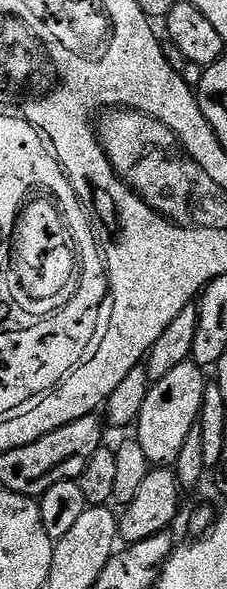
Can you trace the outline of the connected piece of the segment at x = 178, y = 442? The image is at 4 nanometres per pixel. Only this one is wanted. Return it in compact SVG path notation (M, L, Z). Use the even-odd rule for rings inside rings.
M188 362L169 370L165 378L154 381L147 391L145 406L141 406L137 421L137 439L151 466L174 465L189 430L198 425L201 402L209 383L208 377L203 376L206 376L204 369L194 362Z

